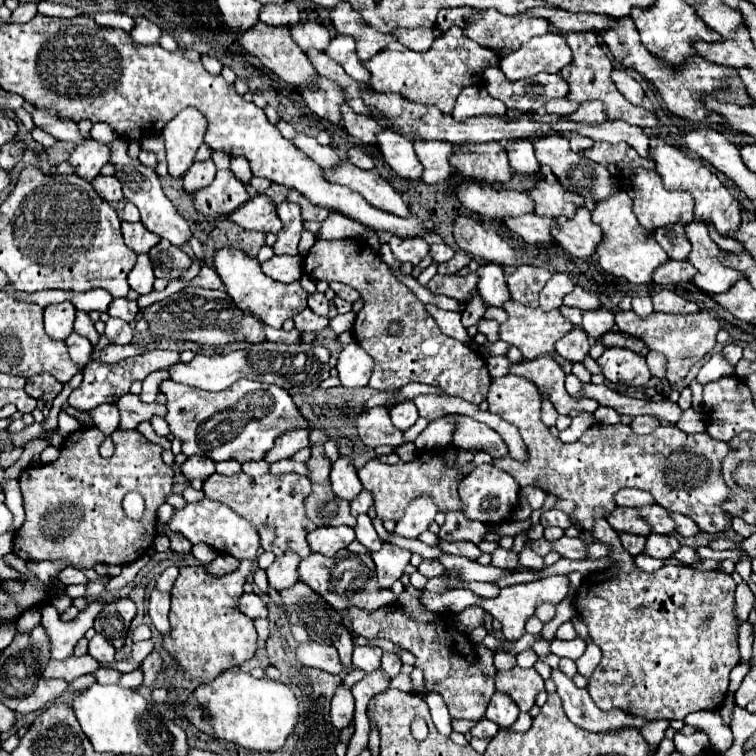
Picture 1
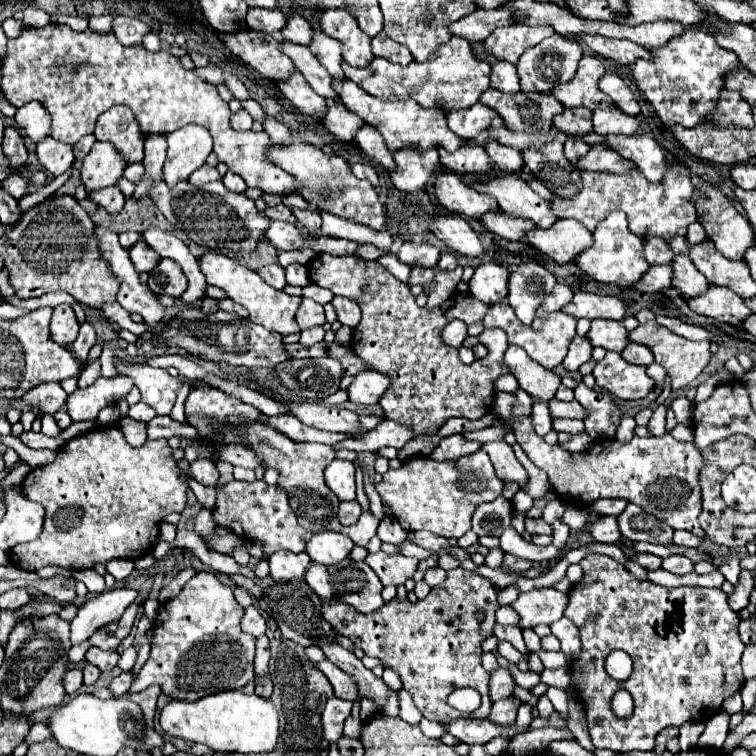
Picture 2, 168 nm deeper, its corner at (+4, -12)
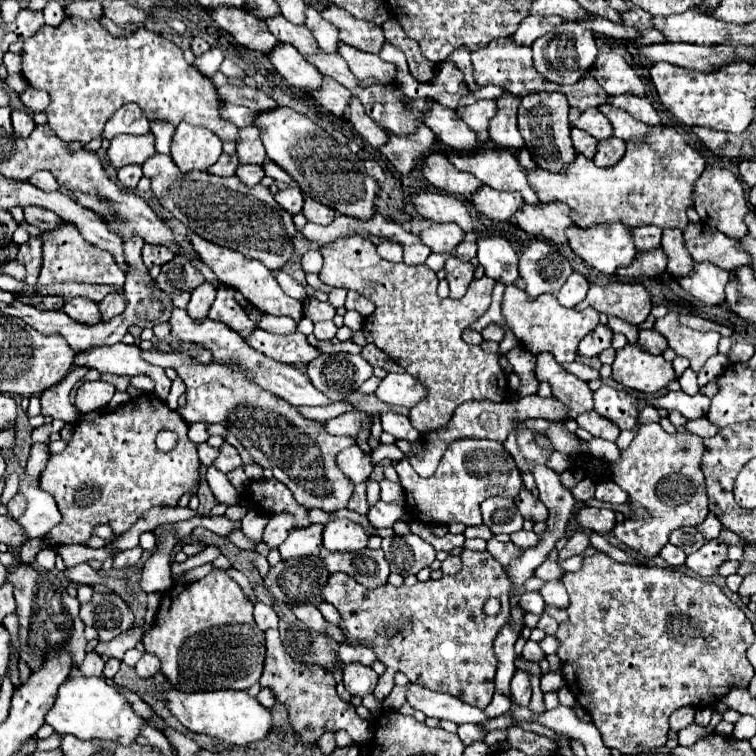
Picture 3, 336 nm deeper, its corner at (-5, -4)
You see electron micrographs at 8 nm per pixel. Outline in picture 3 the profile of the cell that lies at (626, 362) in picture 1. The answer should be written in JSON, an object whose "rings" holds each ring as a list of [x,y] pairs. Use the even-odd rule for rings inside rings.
{"rings":[[[627,344],[625,348],[617,350],[613,362],[613,380],[639,392],[657,392],[667,388],[671,380],[675,380],[675,370],[671,362],[663,356],[655,356],[645,352],[637,344]]]}

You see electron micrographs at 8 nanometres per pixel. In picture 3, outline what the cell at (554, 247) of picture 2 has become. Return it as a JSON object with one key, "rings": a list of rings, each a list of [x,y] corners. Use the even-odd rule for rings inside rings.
{"rings":[[[523,204],[517,214],[513,216],[515,224],[543,240],[551,240],[555,244],[567,244],[565,228],[573,224],[573,218],[569,216],[569,208],[565,204]]]}

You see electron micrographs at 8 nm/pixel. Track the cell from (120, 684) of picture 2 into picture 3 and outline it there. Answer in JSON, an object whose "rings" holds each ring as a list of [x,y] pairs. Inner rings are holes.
{"rings":[[[143,654],[143,658],[137,662],[135,670],[141,678],[153,678],[161,668],[161,662],[157,656],[151,656],[151,654]]]}

